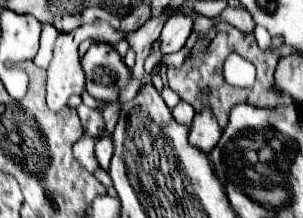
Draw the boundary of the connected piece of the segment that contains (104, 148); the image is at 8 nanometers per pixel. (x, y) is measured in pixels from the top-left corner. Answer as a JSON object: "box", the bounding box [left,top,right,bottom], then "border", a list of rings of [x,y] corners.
{"box":[95,136,113,170],"border":[[[101,136],[97,142],[95,142],[95,156],[101,164],[103,170],[109,170],[109,160],[111,160],[111,154],[113,154],[113,142],[109,136]]]}

